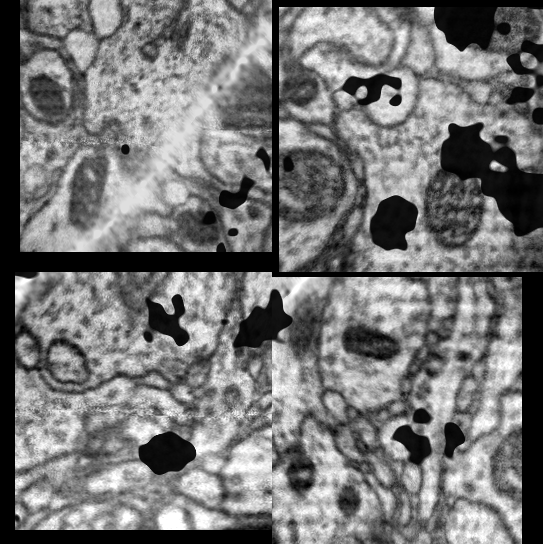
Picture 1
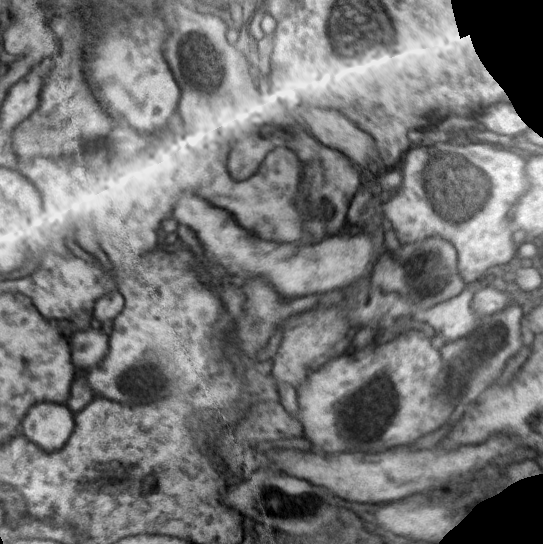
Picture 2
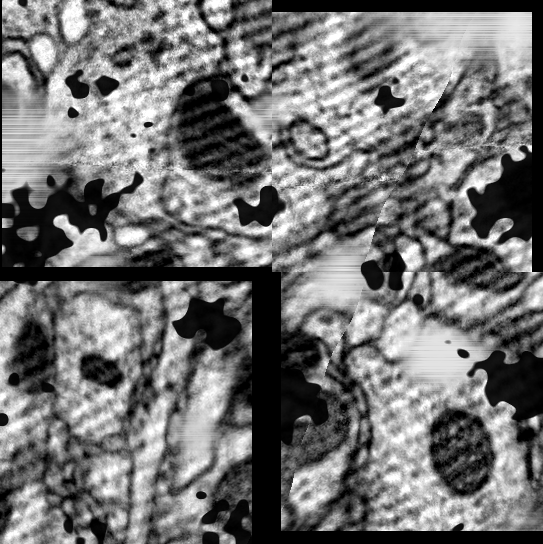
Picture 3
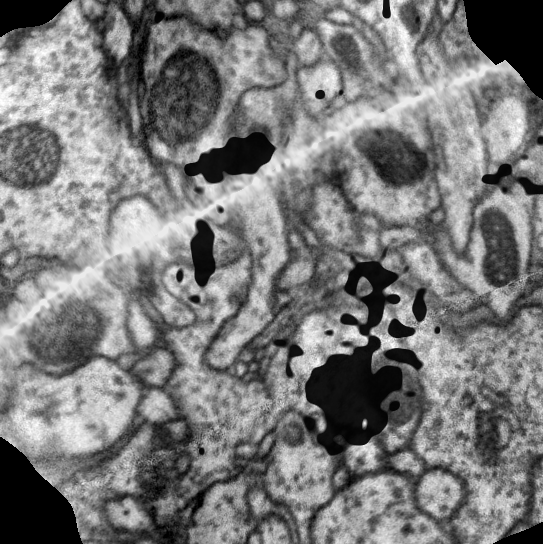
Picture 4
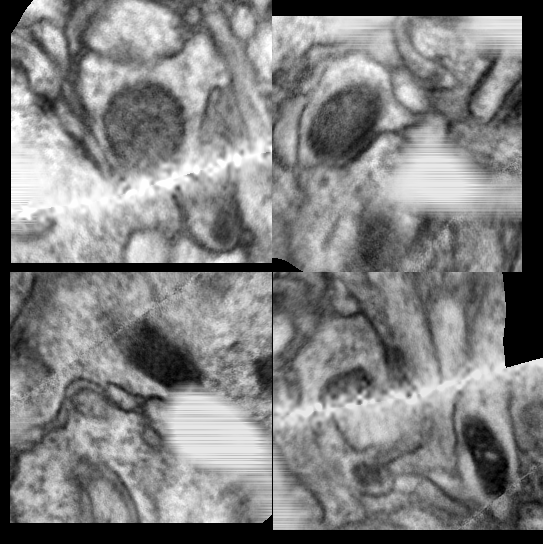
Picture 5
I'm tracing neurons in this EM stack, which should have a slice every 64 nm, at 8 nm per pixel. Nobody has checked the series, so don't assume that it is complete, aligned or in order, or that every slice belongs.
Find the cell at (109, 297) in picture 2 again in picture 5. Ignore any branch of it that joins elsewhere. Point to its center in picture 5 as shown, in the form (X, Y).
(119, 397)

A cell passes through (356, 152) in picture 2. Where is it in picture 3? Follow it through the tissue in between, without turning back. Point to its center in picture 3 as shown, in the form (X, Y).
(401, 334)

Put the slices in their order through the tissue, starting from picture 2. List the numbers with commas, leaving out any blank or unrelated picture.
2, 4, 5, 1, 3

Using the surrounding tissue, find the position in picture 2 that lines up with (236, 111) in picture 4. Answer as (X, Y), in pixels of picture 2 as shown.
(441, 240)

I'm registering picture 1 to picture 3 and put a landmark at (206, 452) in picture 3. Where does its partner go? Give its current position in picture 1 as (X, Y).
(495, 413)

